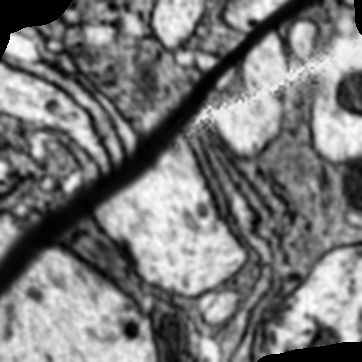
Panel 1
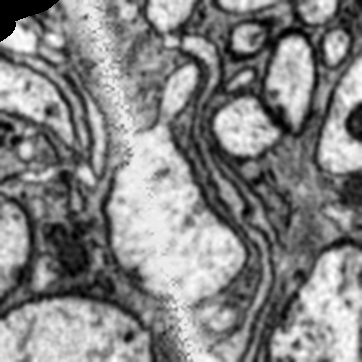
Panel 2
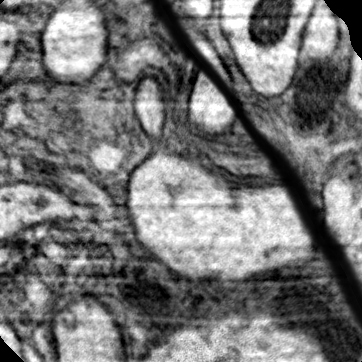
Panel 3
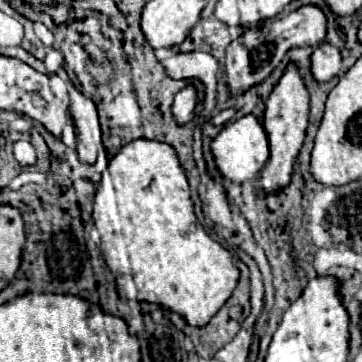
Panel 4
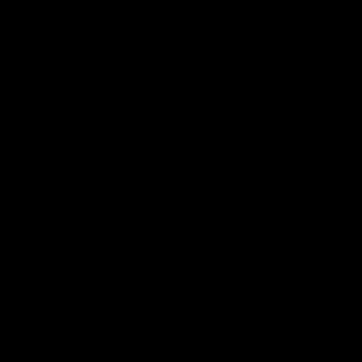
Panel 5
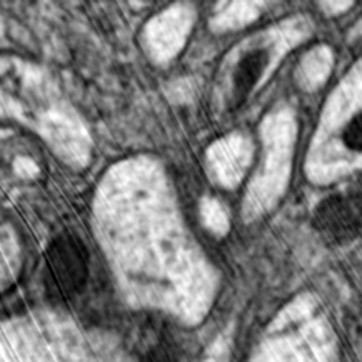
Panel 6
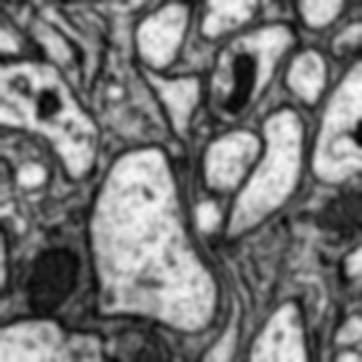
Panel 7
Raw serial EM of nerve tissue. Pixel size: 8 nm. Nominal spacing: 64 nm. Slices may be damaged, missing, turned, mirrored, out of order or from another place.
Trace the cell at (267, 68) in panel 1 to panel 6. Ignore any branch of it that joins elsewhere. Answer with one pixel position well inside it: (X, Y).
(278, 131)

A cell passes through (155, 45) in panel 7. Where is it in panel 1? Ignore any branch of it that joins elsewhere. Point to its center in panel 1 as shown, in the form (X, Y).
(177, 12)

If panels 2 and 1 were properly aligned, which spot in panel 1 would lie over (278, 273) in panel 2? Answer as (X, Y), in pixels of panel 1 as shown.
(273, 275)

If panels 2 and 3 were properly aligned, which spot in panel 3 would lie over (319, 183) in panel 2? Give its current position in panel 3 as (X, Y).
(276, 111)

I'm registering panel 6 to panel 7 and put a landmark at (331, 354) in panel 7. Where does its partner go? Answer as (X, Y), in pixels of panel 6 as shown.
(357, 352)

